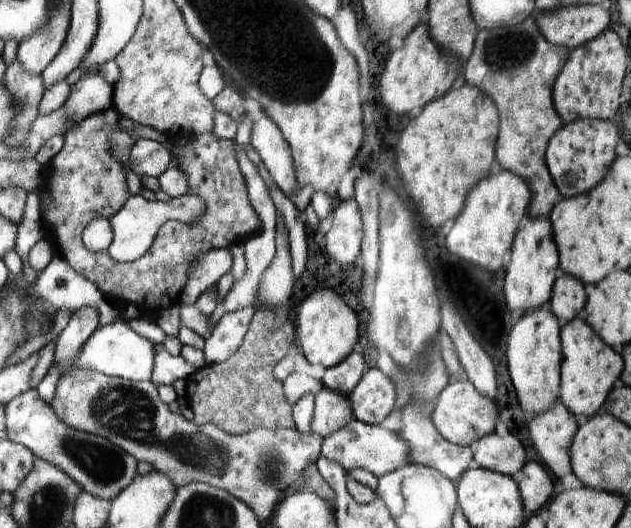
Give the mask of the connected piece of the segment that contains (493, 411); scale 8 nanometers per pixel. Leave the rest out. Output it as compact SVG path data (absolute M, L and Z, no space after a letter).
M450 379L448 384L439 392L440 396L434 401L435 409L431 414L436 430L451 443L473 447L477 440L494 432L494 423L498 418L498 406L483 394L469 380L457 381Z

